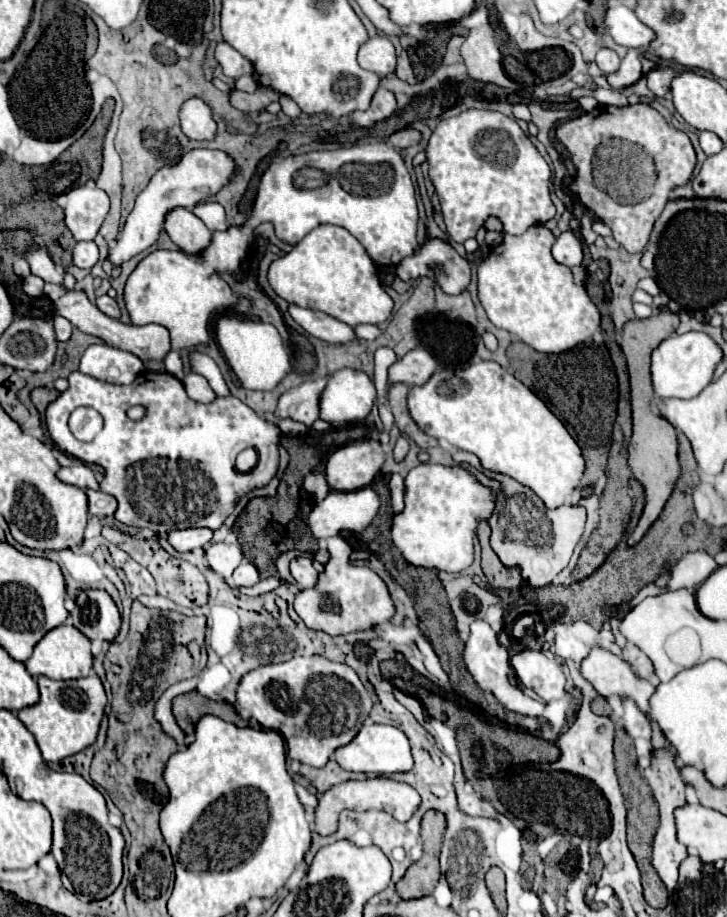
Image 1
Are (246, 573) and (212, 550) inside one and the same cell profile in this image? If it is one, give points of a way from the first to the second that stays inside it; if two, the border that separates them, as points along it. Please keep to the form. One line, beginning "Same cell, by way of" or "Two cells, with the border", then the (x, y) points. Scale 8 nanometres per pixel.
Two cells, with the border (233, 574), (233, 572), (241, 565), (241, 562), (244, 559)

